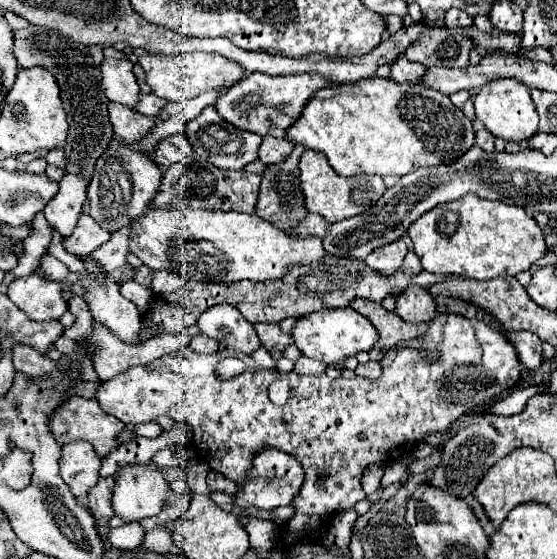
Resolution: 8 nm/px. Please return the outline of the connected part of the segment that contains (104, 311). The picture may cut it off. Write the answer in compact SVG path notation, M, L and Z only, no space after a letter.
M88 260L88 264L84 266L88 274L82 274L80 282L74 284L74 292L84 296L82 288L84 286L88 288L88 294L84 296L84 300L90 306L94 322L104 324L108 330L112 330L114 336L118 336L126 344L134 344L134 346L142 344L140 334L144 326L142 326L142 318L136 306L130 300L126 300L124 296L120 296L118 284L112 278L108 278L106 286L100 286L94 282L92 274L102 272L96 262Z

